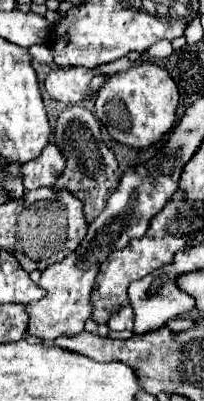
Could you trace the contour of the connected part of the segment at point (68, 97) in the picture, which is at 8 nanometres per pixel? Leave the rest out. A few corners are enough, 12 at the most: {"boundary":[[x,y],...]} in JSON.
{"boundary":[[51,71],[45,89],[51,99],[79,103],[89,97],[93,71]]}

